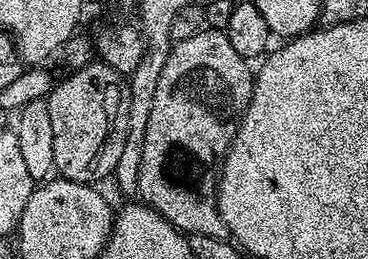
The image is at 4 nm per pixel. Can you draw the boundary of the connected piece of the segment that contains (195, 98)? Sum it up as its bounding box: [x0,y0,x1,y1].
[138,29,254,238]

